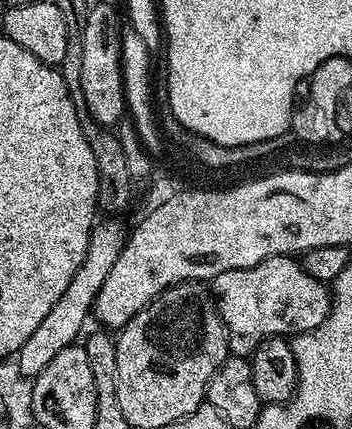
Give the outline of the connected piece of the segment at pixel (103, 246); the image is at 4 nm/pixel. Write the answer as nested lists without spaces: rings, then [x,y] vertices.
[[[106,218],[106,221],[95,223],[94,231],[90,234],[90,245],[84,254],[84,262],[80,262],[80,270],[72,274],[72,282],[64,289],[64,294],[60,294],[60,299],[56,301],[56,306],[48,310],[48,315],[36,326],[36,330],[28,337],[28,342],[16,354],[18,368],[27,378],[33,378],[64,350],[64,346],[75,343],[83,335],[82,327],[92,316],[92,309],[96,302],[96,294],[100,294],[100,286],[104,286],[104,278],[108,278],[108,273],[112,271],[112,266],[116,266],[116,258],[120,258],[120,250],[126,244],[128,235],[127,229],[122,229],[122,224],[118,218]]]

